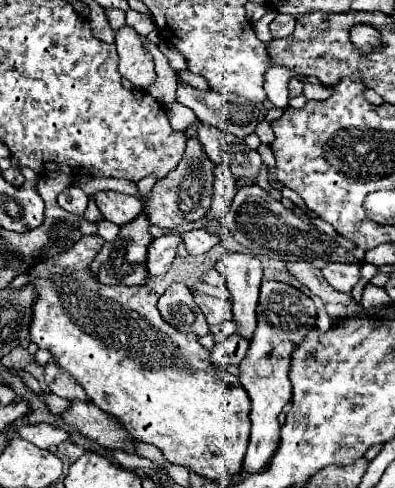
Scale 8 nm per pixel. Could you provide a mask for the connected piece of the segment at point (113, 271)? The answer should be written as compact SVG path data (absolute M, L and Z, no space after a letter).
M141 214L137 216L133 222L121 226L119 236L111 242L107 242L101 252L97 254L97 258L91 264L91 272L95 274L95 278L101 284L125 284L125 286L137 286L137 284L145 284L149 274L145 274L145 250L149 248L149 242L153 240L153 236L149 234L151 222L147 220L149 216Z

